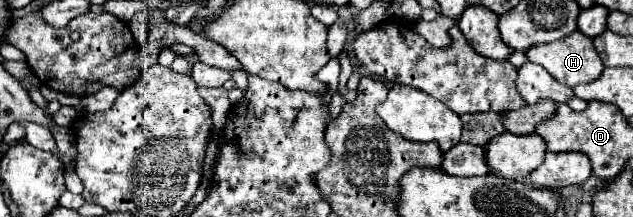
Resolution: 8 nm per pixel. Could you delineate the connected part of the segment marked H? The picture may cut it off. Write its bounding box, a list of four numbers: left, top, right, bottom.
[525,31,605,87]

